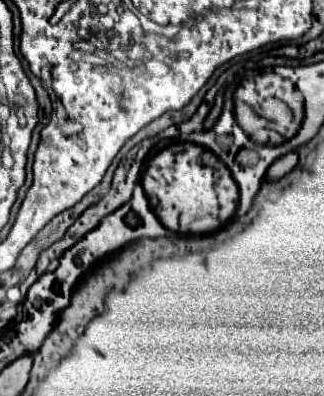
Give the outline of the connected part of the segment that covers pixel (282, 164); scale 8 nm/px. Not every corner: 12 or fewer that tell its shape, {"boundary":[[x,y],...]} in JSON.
{"boundary":[[284,154],[270,166],[268,180],[278,180],[296,166],[298,154]]}

